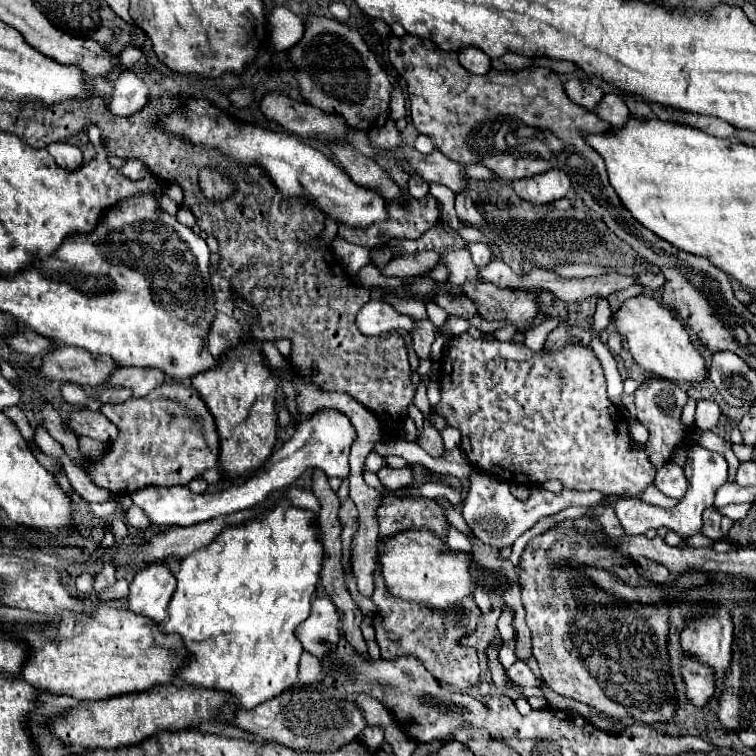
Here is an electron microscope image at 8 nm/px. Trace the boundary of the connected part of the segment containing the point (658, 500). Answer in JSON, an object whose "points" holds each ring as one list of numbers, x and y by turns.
{"points":[[650,484,650,486,648,486,644,492,640,492,636,498,642,500,642,502,650,502,650,504,654,504,654,506,660,506,660,508,674,508,676,504,680,504,678,498,666,498,654,484]]}

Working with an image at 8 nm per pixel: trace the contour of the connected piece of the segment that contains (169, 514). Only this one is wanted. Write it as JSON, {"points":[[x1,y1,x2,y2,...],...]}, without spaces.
{"points":[[322,408,314,412,310,418,296,422,292,438,274,452,268,462,264,464,258,474,252,474,244,484,228,486,216,494,194,494,188,490,188,486,146,486,134,494,130,494,132,502,140,506,150,522,154,526,192,526,194,522,206,522,214,516,226,516,250,506,256,506,258,502,264,502,270,494,290,486,306,468,320,468,328,476,346,478,348,476,348,454,356,440,356,430,350,422,350,418,336,408]]}

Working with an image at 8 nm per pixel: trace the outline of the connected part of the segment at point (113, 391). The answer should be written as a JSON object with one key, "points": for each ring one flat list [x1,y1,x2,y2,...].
{"points":[[106,388,98,400,100,404,120,404,124,400,128,400,132,396,132,392,128,388]]}

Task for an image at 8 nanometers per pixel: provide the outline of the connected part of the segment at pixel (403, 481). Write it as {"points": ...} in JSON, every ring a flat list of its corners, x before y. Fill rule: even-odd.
{"points":[[384,466,384,468,380,468,378,478,380,478,380,482,386,488,402,488,402,486,410,486,412,484,412,472,410,472,410,468,394,470,390,466]]}

